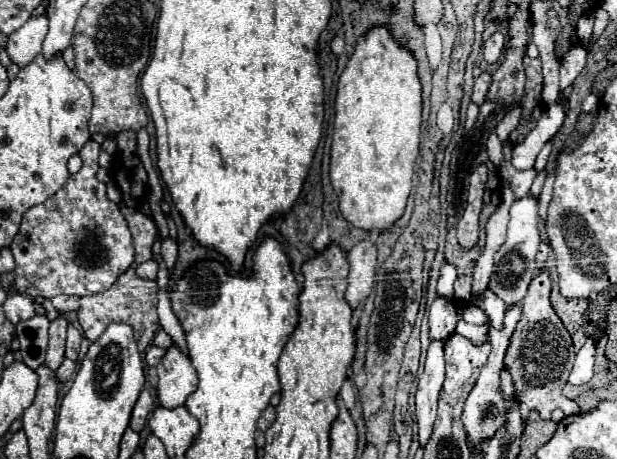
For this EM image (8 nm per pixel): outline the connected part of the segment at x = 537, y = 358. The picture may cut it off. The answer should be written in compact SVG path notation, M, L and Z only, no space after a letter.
M543 268L533 276L529 284L527 296L523 298L523 318L519 320L519 326L511 336L511 346L507 348L507 354L505 354L505 366L511 370L511 376L515 378L515 392L519 402L527 404L531 410L535 408L543 420L549 420L555 408L563 410L565 416L579 412L577 404L561 394L561 388L563 388L561 378L565 378L567 370L563 370L563 366L559 370L559 362L561 364L573 362L575 350L573 350L573 342L567 328L563 326L561 318L551 306L549 294L551 294L551 274L549 274L549 268Z

